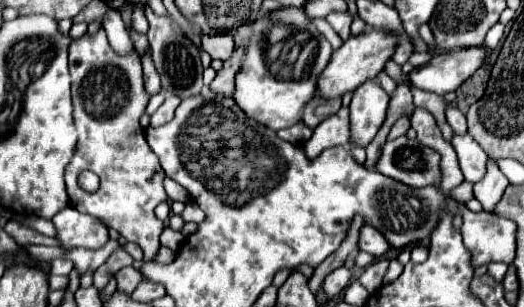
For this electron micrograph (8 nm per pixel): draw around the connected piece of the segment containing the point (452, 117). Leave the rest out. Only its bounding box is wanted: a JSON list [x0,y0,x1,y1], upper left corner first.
[445,108,467,134]

